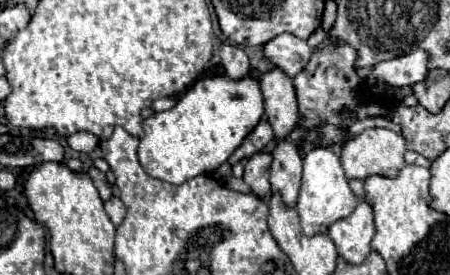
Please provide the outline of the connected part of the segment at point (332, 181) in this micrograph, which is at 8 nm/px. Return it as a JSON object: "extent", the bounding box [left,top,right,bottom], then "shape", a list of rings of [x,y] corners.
{"extent":[297,148,359,236],"shape":[[[313,148],[311,152],[307,152],[303,158],[303,182],[297,200],[297,214],[301,218],[303,234],[305,236],[327,234],[329,226],[341,218],[347,218],[357,204],[359,200],[349,188],[339,156],[335,156],[333,150],[329,148]]]}

